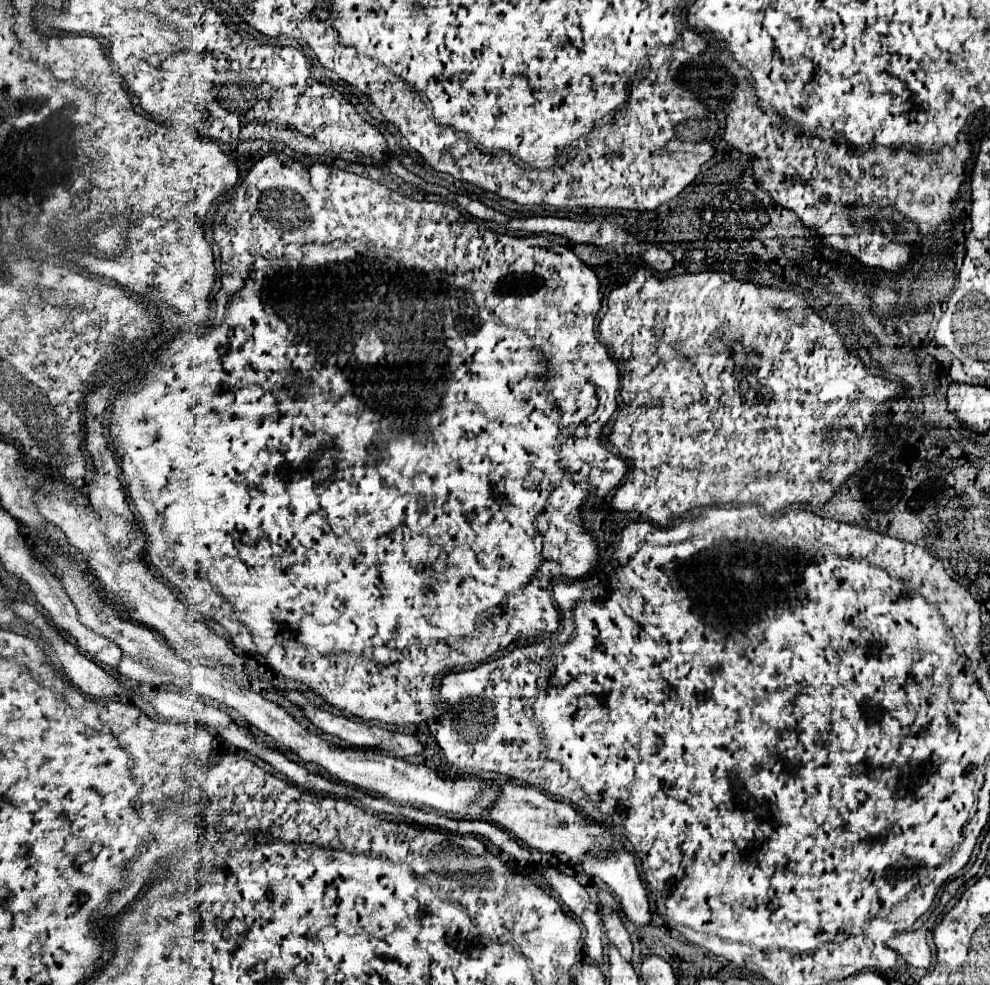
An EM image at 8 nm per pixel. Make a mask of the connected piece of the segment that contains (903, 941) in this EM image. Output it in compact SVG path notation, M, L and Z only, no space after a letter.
M914 931L914 933L898 933L890 939L890 947L908 963L914 967L922 967L928 969L930 961L932 961L932 953L930 947L926 943L926 935L922 931Z

